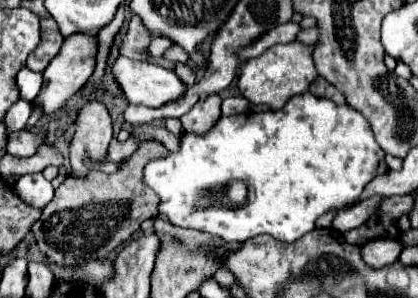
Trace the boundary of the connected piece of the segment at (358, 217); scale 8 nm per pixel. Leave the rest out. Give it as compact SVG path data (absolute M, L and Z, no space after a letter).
M373 197L371 201L357 203L351 209L341 209L337 213L337 217L333 219L333 227L337 231L341 231L341 233L345 233L345 231L349 231L353 227L359 227L367 219L367 213L371 213L371 209L375 209L375 205L379 205L379 199L381 197Z

